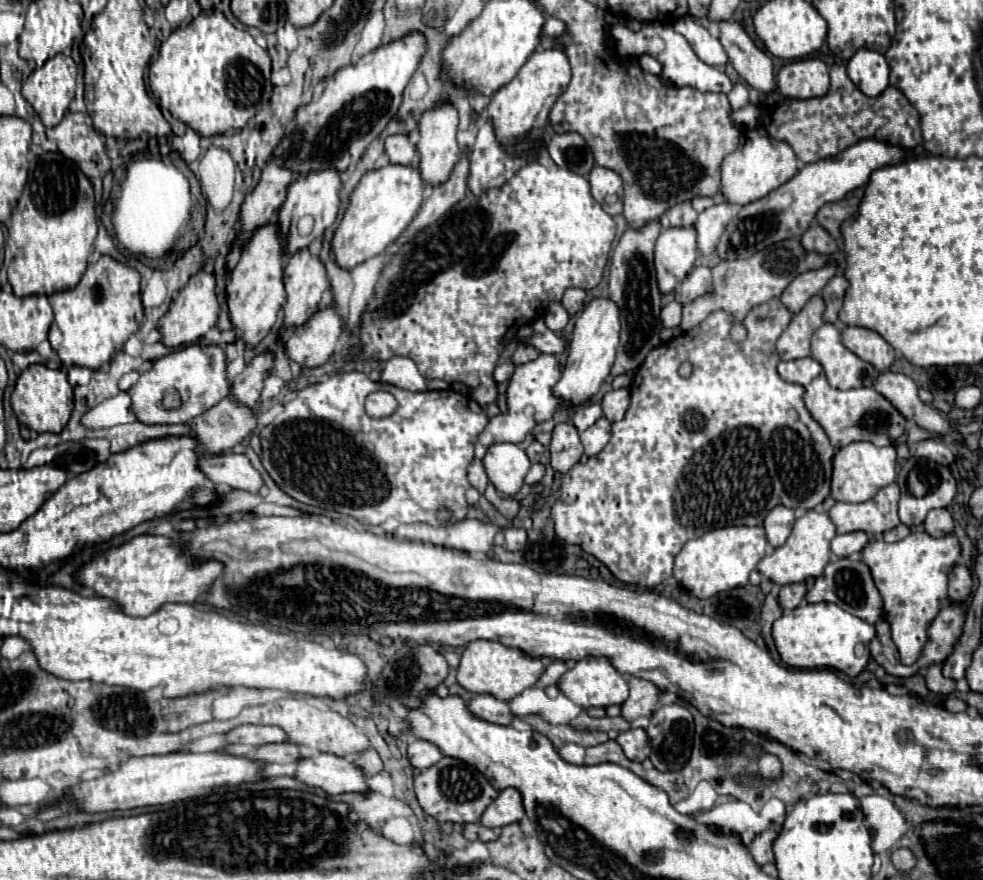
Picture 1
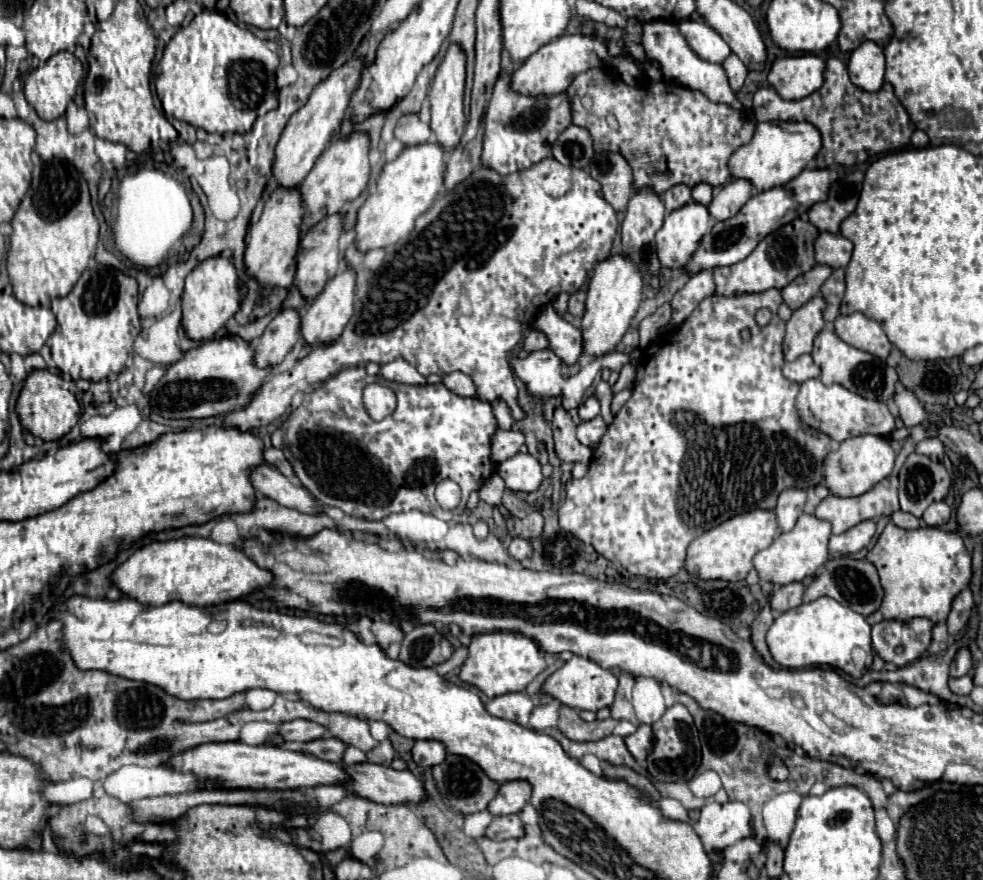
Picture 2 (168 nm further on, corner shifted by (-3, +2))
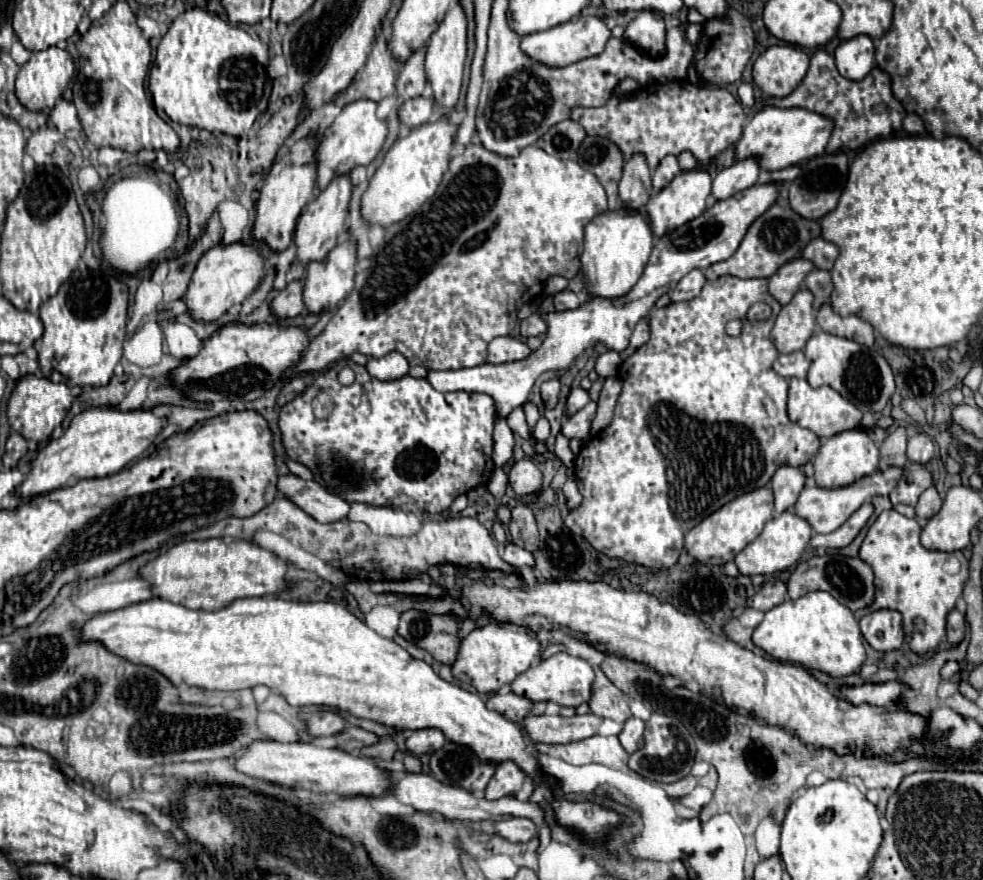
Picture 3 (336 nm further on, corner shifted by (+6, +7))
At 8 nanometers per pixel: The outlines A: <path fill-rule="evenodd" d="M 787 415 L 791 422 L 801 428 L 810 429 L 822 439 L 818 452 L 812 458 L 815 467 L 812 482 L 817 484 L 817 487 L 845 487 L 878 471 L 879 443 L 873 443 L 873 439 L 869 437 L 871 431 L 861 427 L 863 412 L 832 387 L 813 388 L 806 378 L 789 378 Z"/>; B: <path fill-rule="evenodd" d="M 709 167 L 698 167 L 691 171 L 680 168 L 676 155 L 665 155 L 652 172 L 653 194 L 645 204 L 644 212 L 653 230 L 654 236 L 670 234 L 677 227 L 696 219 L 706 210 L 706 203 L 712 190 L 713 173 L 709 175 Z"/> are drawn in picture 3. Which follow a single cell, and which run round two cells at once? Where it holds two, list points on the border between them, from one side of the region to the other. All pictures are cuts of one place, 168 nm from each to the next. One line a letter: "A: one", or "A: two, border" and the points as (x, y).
A: two, border (860, 427), (843, 430), (822, 440)
B: two, border (681, 169), (664, 186), (653, 192)

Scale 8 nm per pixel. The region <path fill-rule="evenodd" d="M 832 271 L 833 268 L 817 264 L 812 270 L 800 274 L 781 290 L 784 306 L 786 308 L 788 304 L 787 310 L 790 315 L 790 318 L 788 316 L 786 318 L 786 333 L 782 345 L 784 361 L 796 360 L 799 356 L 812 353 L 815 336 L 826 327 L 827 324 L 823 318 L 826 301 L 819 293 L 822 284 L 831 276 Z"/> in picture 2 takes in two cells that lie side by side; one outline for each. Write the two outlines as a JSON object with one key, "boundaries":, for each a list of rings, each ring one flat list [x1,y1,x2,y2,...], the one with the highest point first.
{"boundaries":[[[817,264,809,272,804,272,792,280,788,286,781,290,785,308,788,312,801,308,804,304,819,295,822,284,831,276,833,268]],[[817,295,801,308,789,312,782,345,784,361,812,353,815,336,827,325,823,318,824,309,826,301]]]}

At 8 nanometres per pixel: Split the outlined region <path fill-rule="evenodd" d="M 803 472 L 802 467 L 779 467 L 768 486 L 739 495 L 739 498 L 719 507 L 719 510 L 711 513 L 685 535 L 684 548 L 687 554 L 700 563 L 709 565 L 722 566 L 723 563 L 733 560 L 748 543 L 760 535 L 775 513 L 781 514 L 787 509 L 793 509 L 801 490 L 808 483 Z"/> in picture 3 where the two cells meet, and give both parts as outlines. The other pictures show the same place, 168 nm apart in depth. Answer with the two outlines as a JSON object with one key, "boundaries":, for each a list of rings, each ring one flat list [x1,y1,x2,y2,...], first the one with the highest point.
{"boundaries":[[[782,466,775,471,769,486,774,493,775,513,793,509,801,490,808,483,802,467]],[[769,485,758,487,725,503,723,507,719,507,719,510,703,519,702,523,695,525,685,535,684,548,691,558,700,563,722,566,723,563,733,560,748,543,753,542,774,515,772,488]]]}

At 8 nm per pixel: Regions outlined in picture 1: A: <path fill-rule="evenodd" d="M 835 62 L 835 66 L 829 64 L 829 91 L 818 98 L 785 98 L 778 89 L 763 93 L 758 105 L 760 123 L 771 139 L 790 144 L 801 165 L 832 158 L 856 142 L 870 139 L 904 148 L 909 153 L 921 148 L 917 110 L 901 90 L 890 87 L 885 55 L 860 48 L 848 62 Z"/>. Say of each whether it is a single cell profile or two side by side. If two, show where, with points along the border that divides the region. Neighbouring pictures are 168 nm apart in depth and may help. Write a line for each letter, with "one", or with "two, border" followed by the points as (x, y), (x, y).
A: two, border (845, 63), (848, 77), (865, 94), (873, 96), (889, 87)

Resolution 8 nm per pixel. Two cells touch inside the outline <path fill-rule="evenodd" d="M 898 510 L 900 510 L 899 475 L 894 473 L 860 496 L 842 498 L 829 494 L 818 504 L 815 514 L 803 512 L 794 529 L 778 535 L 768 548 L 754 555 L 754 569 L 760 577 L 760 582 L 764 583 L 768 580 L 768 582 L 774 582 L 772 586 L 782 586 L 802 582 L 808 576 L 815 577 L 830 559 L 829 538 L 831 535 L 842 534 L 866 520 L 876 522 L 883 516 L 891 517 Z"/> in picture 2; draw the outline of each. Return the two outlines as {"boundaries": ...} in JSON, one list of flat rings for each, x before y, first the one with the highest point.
{"boundaries":[[[891,473,880,483,873,486,872,489,868,490,865,494,860,496,842,498,829,494,827,498,824,498,816,508,815,516,821,520,826,520,832,525,832,535,842,534,846,530,850,530,853,526,857,526,860,522,866,520,877,521,884,517,891,517,894,512,900,510,899,504,899,475]],[[803,512,798,518,794,529,790,530,790,532,784,532,784,534,778,535,772,544,768,545,768,548,754,555,754,569,760,577,760,582,764,583,765,580,768,580,768,582,774,582,772,586,782,586,792,584,793,582,802,582,804,578,808,576,815,577,826,561,830,559,829,538,831,535,832,525,830,523,826,520,821,520,815,516,815,514,806,514]]]}

